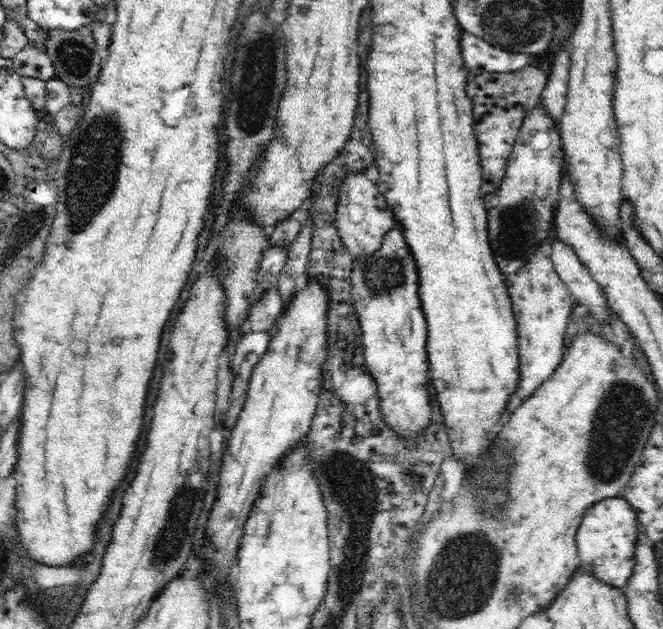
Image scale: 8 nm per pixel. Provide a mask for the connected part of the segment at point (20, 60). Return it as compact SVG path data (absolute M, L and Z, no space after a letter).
M28 44L13 57L13 67L22 78L38 78L46 82L56 78L55 68L46 48L38 49Z

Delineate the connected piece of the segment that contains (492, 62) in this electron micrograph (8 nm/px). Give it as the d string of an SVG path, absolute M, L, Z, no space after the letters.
M462 34L462 56L469 73L478 75L488 73L508 73L522 70L525 66L536 63L528 54L508 53L486 43L486 40L474 34Z

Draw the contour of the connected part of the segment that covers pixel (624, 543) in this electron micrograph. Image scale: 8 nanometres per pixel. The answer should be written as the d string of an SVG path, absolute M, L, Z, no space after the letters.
M621 496L606 498L594 504L582 518L580 530L576 532L579 568L586 569L598 579L622 589L634 575L636 566L636 542L638 542L639 521L636 511Z

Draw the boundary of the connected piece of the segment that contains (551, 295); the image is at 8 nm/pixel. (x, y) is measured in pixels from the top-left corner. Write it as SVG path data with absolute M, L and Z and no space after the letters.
M551 239L538 245L534 254L521 269L505 275L511 305L516 317L518 341L520 341L520 382L516 394L529 397L561 363L564 348L564 332L568 318L573 313L574 298L570 295L566 283L559 277L551 259Z

